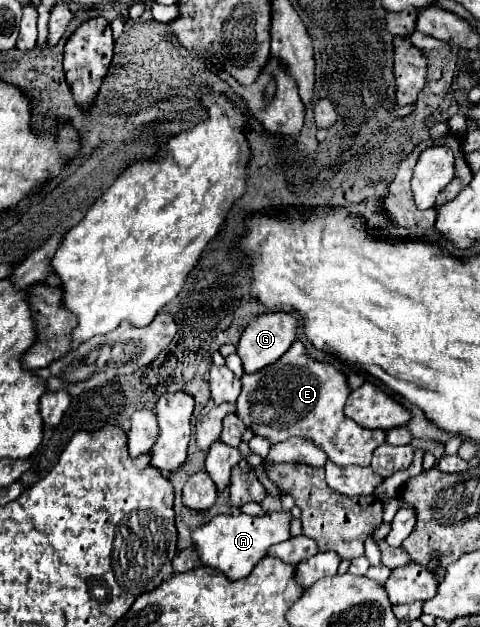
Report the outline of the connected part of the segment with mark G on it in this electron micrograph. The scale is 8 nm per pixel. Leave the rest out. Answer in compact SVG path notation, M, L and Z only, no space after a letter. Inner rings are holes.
M286 311L258 315L238 341L238 355L246 373L256 373L278 361L296 341L296 319Z

